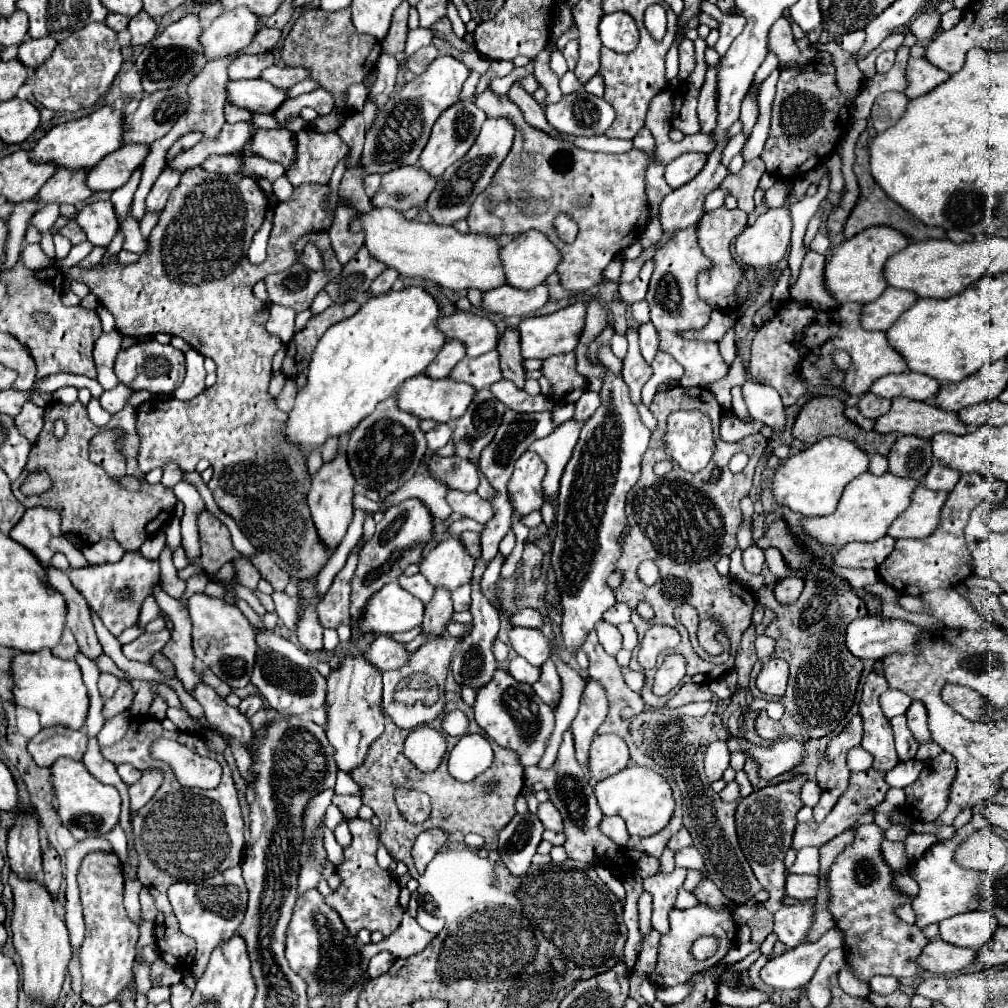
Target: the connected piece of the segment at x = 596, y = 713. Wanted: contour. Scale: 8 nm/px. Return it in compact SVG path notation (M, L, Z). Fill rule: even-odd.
M595 680L587 682L587 688L581 696L581 706L571 722L571 732L575 740L575 754L577 762L587 768L587 758L589 758L589 746L593 742L593 736L597 728L603 724L607 716L607 698L605 690L601 684L595 684Z

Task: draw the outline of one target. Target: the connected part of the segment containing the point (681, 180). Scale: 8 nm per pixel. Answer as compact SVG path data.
M687 152L677 156L673 162L665 166L667 184L671 188L679 188L687 184L689 180L693 180L693 176L697 176L703 170L705 162L707 162L707 154L699 154L699 152Z

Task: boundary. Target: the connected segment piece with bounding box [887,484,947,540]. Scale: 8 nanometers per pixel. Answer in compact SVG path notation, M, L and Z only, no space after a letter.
M919 484L911 496L911 504L887 530L895 540L899 538L925 538L939 526L939 514L947 500L947 492L931 492Z

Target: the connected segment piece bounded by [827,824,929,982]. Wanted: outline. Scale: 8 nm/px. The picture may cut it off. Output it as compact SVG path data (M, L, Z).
M877 824L857 826L853 842L837 856L827 874L827 910L845 934L845 956L849 966L857 978L865 982L877 974L895 978L915 976L915 958L929 942L917 926L905 924L895 914L895 908L903 902L911 902L911 898L893 888L893 872L881 858L881 840L883 832Z

